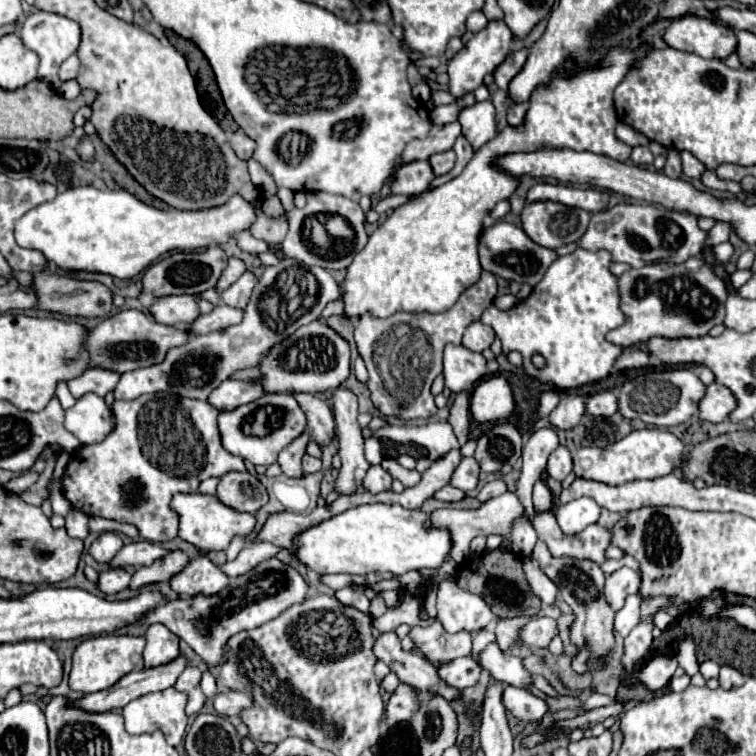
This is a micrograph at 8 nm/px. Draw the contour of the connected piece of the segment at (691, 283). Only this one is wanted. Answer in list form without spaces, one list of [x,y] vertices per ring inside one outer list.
[[[694,256],[684,264],[656,262],[638,270],[628,270],[620,276],[618,284],[620,308],[628,316],[628,322],[608,332],[608,340],[614,344],[630,346],[652,336],[704,336],[714,324],[722,324],[724,320],[726,284],[712,272],[702,256]]]

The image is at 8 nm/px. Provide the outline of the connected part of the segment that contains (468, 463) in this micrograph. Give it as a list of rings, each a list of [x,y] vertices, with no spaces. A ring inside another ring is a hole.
[[[470,456],[470,458],[462,458],[462,462],[458,464],[450,484],[464,490],[464,492],[470,492],[478,486],[478,474],[480,474],[480,466],[478,462]]]

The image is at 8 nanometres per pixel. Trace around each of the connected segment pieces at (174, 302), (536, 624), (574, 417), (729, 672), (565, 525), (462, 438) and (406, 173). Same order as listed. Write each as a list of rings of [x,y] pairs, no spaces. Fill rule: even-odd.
[[[162,296],[156,304],[150,306],[150,314],[156,322],[176,326],[194,322],[198,316],[198,304],[194,296]]]
[[[532,616],[520,630],[518,630],[518,642],[526,646],[546,648],[550,638],[556,634],[556,620],[552,618],[540,618]]]
[[[564,394],[560,400],[560,406],[556,406],[556,410],[548,416],[548,420],[558,430],[572,430],[582,416],[584,416],[582,398],[574,394]]]
[[[722,666],[722,668],[720,668],[718,680],[720,680],[720,686],[722,686],[724,690],[738,688],[738,686],[742,686],[742,684],[746,682],[746,678],[744,678],[738,670],[734,670],[734,668],[730,668],[730,666]]]
[[[578,498],[574,502],[560,504],[556,508],[558,526],[568,536],[574,536],[582,532],[586,526],[598,522],[598,516],[600,516],[600,506],[596,506],[592,498]]]
[[[466,390],[458,392],[454,396],[454,402],[452,402],[450,414],[448,414],[448,422],[450,422],[450,426],[452,426],[460,444],[466,444],[466,440],[468,440],[468,426],[470,426],[468,398],[470,398],[470,394]]]
[[[408,162],[404,164],[390,182],[392,194],[420,194],[428,188],[428,184],[432,182],[434,174],[432,168],[428,166],[428,162]]]

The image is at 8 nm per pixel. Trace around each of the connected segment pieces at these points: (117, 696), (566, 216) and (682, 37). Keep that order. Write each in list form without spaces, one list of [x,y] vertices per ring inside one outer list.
[[[178,656],[168,664],[156,666],[156,668],[146,668],[146,670],[136,670],[120,678],[114,686],[84,696],[82,700],[74,700],[76,706],[84,706],[84,710],[92,712],[108,712],[108,710],[120,710],[124,708],[130,700],[136,700],[144,694],[166,690],[174,686],[176,678],[180,672],[186,668],[186,658]]]
[[[540,200],[526,204],[520,218],[522,230],[530,240],[544,248],[558,248],[578,242],[586,232],[592,214],[582,208],[568,208],[560,202]]]
[[[696,16],[672,20],[664,30],[664,42],[670,48],[692,52],[702,58],[722,60],[736,50],[736,36],[732,28]]]

